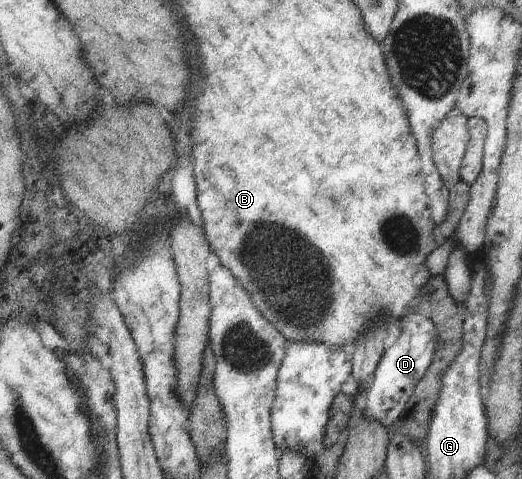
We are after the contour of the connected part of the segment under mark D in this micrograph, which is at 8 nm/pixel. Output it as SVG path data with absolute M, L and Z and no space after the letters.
M420 312L409 313L402 318L399 326L398 338L395 344L385 351L373 382L368 388L364 408L368 418L380 421L386 428L393 425L402 413L406 412L418 382L426 376L438 354L439 328L428 315Z

